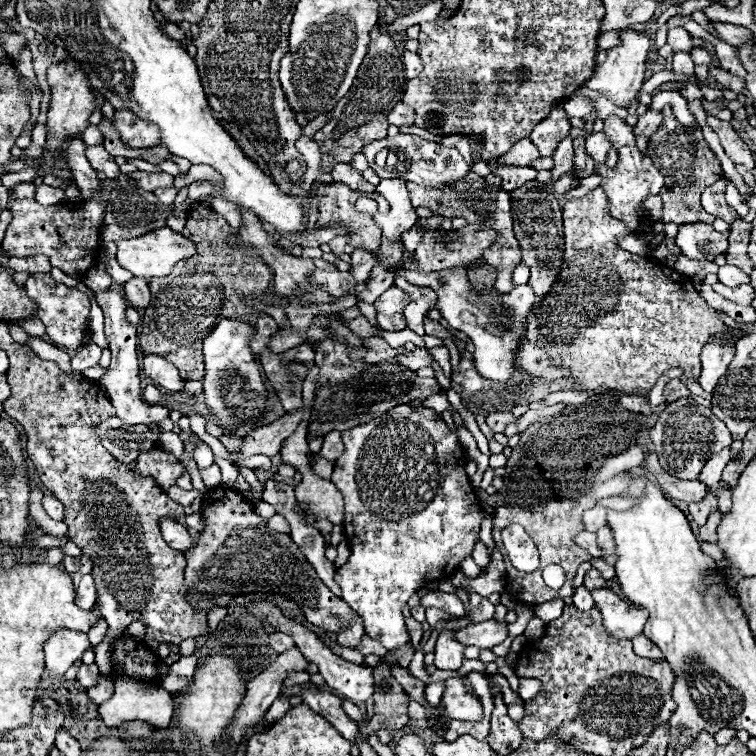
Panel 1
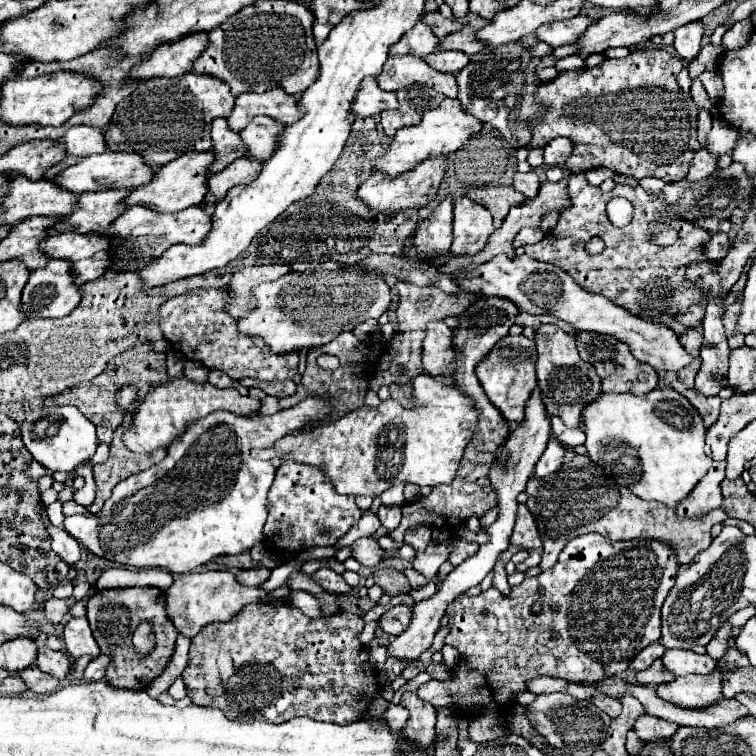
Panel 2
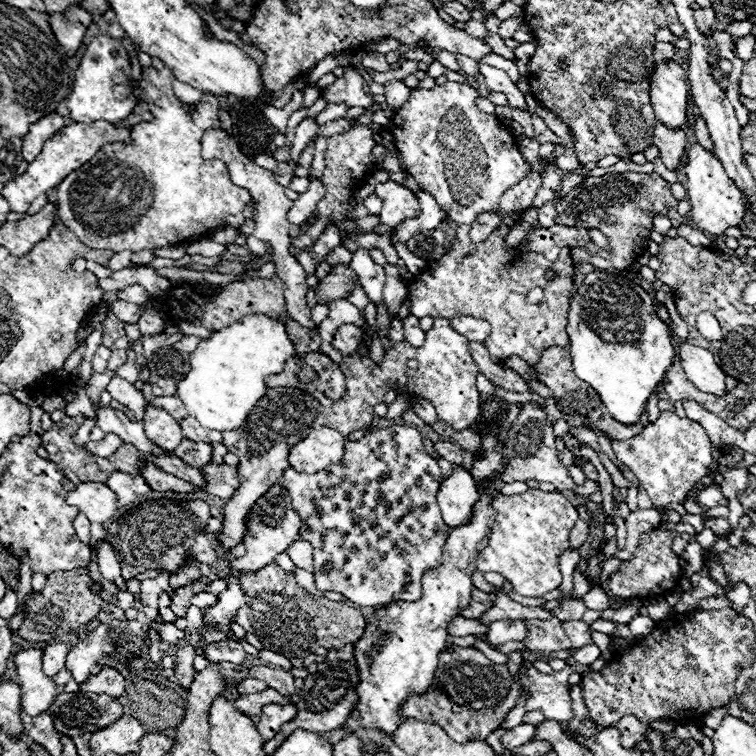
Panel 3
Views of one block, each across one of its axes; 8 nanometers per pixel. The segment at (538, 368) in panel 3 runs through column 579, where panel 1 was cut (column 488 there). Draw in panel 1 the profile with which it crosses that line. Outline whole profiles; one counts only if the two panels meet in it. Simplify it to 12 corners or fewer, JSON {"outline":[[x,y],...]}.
{"outline":[[600,186],[564,204],[538,346],[570,378],[508,382],[464,352],[462,404],[698,380],[728,328],[688,276],[618,246]]}

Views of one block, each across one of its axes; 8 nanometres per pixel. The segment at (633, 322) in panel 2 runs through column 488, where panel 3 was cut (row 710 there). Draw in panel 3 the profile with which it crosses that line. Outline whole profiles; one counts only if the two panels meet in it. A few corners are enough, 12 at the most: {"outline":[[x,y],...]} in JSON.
{"outline":[[266,704],[258,720],[258,734],[270,740],[282,724],[296,716],[296,706]]}

